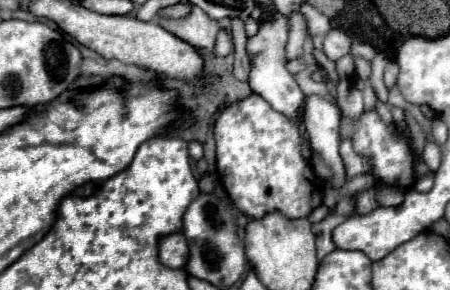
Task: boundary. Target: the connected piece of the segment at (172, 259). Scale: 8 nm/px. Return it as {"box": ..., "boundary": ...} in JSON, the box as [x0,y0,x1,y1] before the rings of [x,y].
{"box":[158,232,188,268],"boundary":[[[180,232],[162,236],[158,242],[158,260],[168,268],[184,268],[188,258],[188,244]]]}

